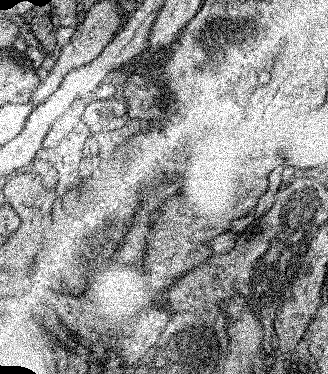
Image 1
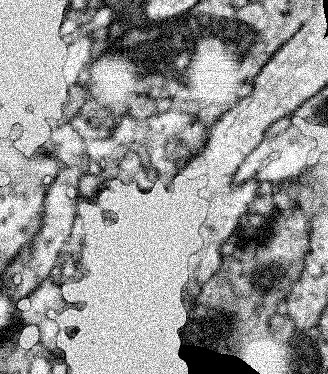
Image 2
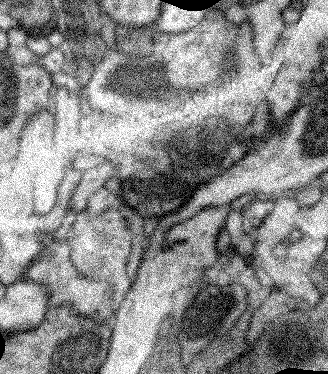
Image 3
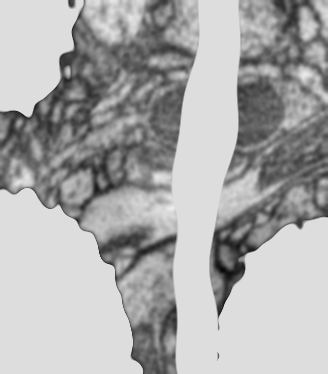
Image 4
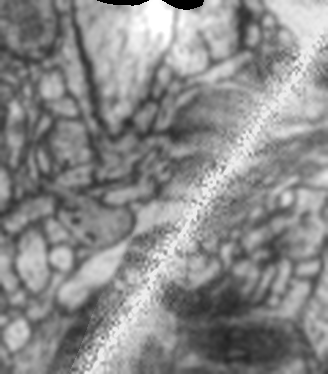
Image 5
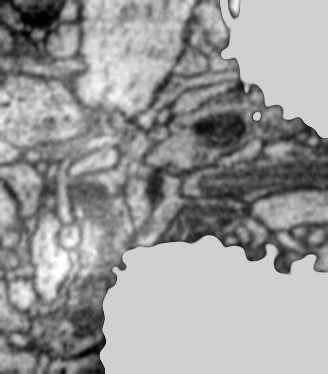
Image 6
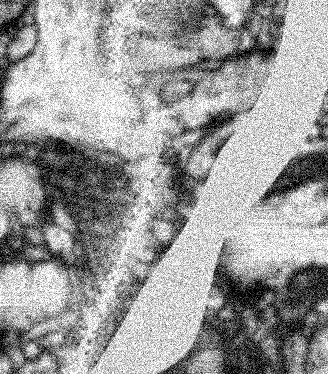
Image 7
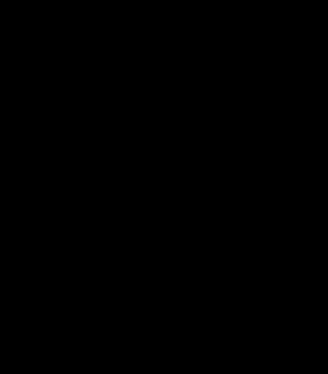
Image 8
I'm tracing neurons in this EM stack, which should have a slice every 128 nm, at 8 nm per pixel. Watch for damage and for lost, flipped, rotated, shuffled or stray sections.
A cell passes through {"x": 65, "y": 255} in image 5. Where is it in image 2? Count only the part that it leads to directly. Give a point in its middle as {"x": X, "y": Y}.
{"x": 90, "y": 184}

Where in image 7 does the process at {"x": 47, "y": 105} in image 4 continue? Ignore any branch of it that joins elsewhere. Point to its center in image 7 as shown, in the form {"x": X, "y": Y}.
{"x": 25, "y": 41}

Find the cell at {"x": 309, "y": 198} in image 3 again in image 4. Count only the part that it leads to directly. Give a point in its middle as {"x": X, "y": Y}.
{"x": 323, "y": 187}

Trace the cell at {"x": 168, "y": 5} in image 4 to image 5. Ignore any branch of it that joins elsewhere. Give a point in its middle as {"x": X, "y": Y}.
{"x": 161, "y": 79}

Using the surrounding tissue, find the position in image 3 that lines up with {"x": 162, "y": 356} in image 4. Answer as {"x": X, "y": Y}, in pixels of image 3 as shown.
{"x": 185, "y": 353}

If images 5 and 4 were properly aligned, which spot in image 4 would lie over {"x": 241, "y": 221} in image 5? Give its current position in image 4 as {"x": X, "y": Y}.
{"x": 249, "y": 227}

